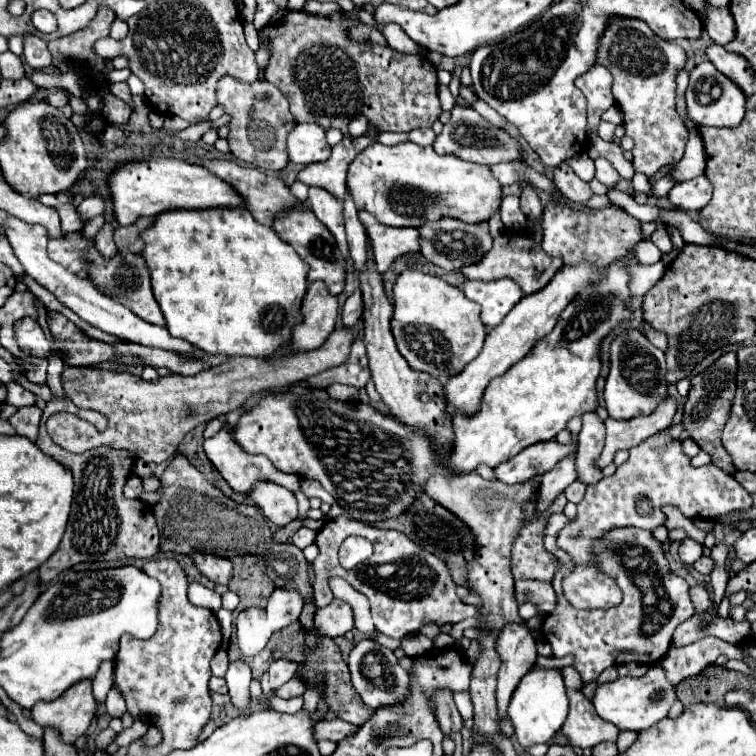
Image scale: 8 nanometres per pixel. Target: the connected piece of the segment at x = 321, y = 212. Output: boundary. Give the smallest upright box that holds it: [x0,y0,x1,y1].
[306,188,348,266]

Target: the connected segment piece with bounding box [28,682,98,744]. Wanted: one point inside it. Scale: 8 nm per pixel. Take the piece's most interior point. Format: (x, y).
(70, 715)

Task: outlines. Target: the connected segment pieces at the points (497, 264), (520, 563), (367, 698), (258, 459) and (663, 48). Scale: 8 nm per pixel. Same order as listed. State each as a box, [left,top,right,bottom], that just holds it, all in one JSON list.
[[460,232,564,294],[512,502,558,582],[348,638,408,710],[204,422,300,494],[596,18,688,176]]

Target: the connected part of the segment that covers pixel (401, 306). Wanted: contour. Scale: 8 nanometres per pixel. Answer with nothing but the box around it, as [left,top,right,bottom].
[392,268,486,380]

